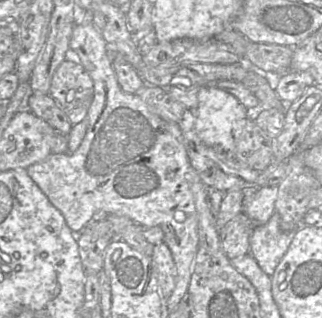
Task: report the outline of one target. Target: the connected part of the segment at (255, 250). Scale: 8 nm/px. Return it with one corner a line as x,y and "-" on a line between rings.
278,213
261,226
255,226
250,237
249,253
255,258
260,268
271,276
286,254
295,232
286,232
280,228

